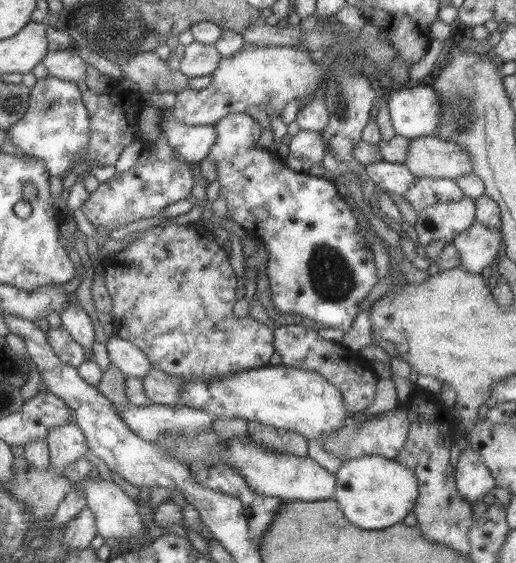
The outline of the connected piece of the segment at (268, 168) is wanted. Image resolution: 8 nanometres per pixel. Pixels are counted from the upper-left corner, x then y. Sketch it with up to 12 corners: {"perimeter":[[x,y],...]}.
{"perimeter":[[244,113],[206,157],[259,240],[270,304],[346,333],[377,281],[333,180],[258,146]]}

